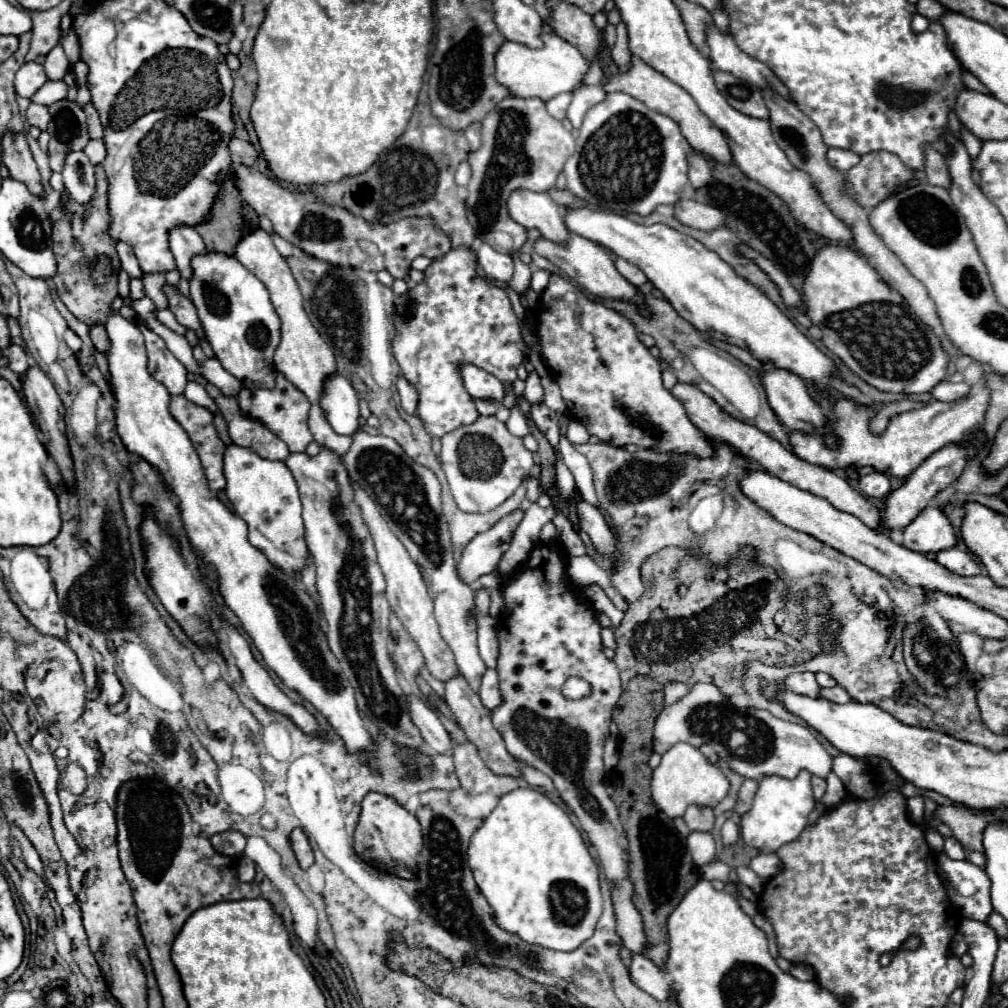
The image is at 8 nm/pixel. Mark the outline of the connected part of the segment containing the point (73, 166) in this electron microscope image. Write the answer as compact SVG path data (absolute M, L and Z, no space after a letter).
M69 153L63 169L63 181L67 193L79 205L87 205L93 199L95 189L95 167L89 163L85 153Z

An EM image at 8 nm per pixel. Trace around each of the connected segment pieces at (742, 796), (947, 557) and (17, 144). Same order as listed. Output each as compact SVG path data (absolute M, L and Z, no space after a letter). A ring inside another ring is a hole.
M745 779L741 789L739 789L739 795L737 795L737 805L735 805L735 813L737 815L743 815L745 811L751 809L751 801L753 801L753 795L757 791L757 781L753 779Z
M961 547L943 549L941 553L937 553L937 563L955 575L979 575L981 573L981 565L977 565L969 557L969 553L963 551Z
M7 131L1 139L1 147L3 147L3 163L7 165L9 175L17 181L27 183L31 193L43 195L41 177L39 177L39 171L33 161L33 155L31 155L25 135Z

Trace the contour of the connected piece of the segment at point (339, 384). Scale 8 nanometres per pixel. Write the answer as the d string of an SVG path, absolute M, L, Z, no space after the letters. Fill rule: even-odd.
M339 373L325 377L319 405L337 435L351 435L357 431L359 397L345 377L341 377Z

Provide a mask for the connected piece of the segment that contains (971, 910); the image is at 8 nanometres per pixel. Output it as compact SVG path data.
M941 855L939 877L947 887L951 903L961 909L963 917L975 921L985 921L989 917L989 913L993 911L989 895L989 877L981 867L973 865L967 859L953 861Z

